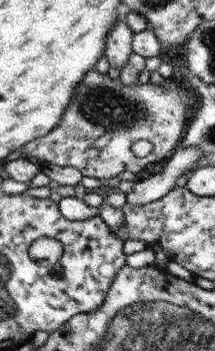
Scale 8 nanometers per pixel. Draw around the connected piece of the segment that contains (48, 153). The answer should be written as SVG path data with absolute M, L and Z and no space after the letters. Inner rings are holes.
M88 70L79 84L74 86L74 94L65 108L60 121L55 128L49 130L44 136L28 141L20 148L22 158L39 164L49 162L56 166L72 166L80 171L82 176L93 176L97 179L112 179L118 173L130 172L134 175L143 170L150 162L161 162L168 157L178 146L185 126L189 120L190 112L198 104L198 98L182 82L176 79L165 79L163 84L135 82L128 86L120 80L111 80L108 75L98 74L96 70ZM136 140L148 140L152 144L152 151L144 157L135 156L130 146Z

